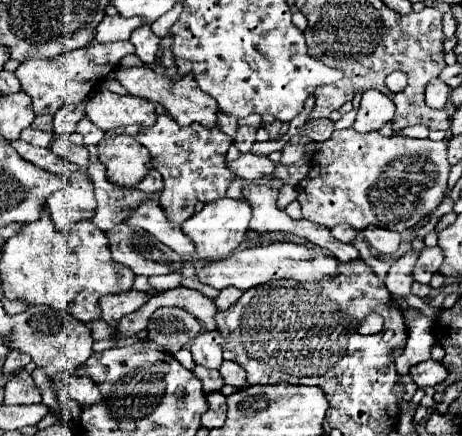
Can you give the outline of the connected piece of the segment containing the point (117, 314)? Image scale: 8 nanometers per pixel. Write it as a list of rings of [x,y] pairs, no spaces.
[[[130,290],[124,294],[110,294],[110,296],[102,296],[100,300],[100,308],[102,308],[102,320],[106,320],[110,326],[118,326],[120,320],[130,314],[136,312],[142,304],[148,302],[148,294],[138,292],[138,290]]]

